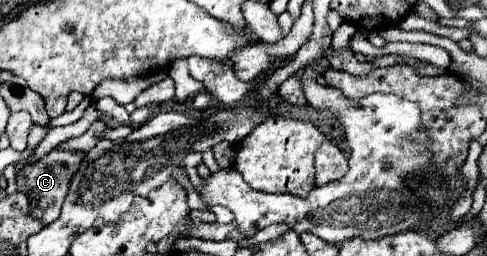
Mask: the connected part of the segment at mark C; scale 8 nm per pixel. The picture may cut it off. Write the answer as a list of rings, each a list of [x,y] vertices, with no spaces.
[[[52,150],[50,154],[46,154],[44,158],[40,158],[34,164],[28,164],[20,170],[20,174],[16,176],[16,184],[18,190],[22,190],[28,198],[30,198],[30,212],[34,214],[34,218],[38,218],[42,224],[50,224],[60,216],[60,208],[62,202],[68,194],[68,186],[70,180],[74,176],[74,172],[78,170],[80,162],[82,162],[84,154],[82,152],[62,152],[62,150]]]

